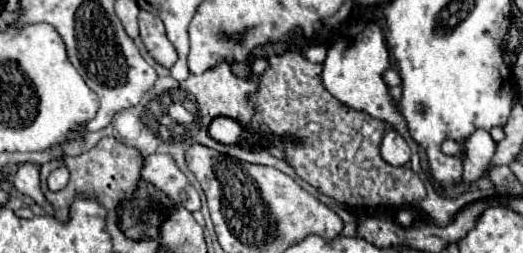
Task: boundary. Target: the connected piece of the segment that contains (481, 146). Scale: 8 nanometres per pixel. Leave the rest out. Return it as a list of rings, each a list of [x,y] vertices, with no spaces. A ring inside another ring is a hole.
[[[476,130],[472,136],[464,140],[446,140],[444,142],[444,152],[448,156],[458,156],[464,152],[462,158],[462,180],[464,182],[474,182],[480,176],[488,174],[488,164],[490,158],[496,150],[496,142],[486,130]]]

